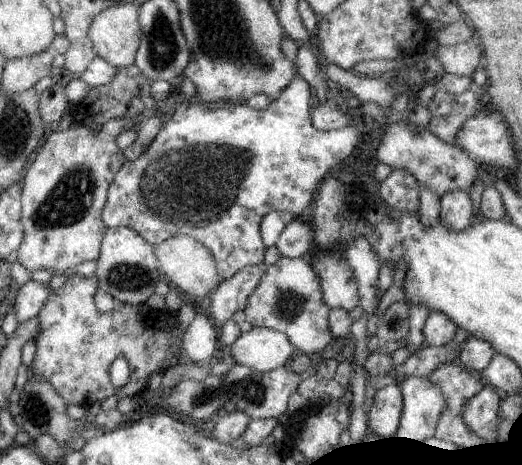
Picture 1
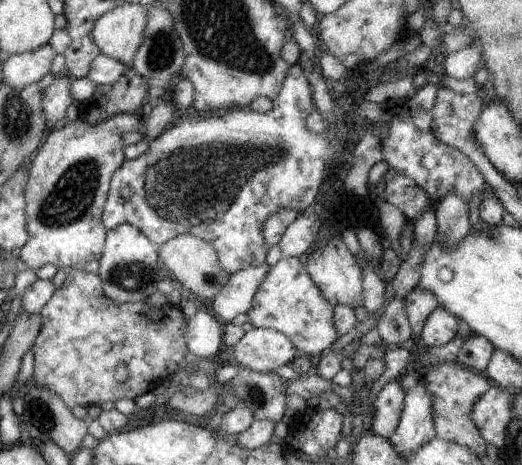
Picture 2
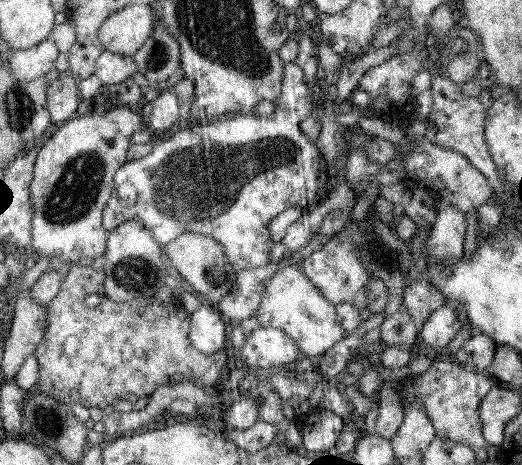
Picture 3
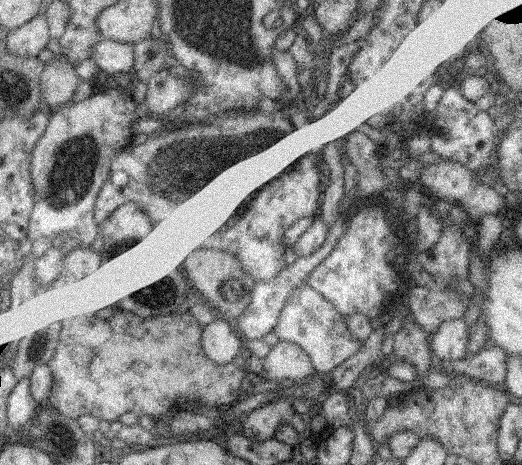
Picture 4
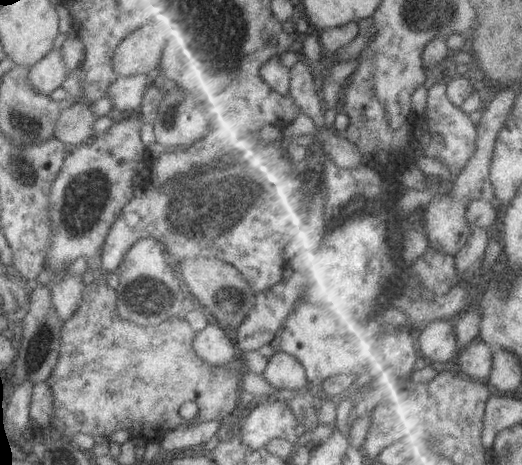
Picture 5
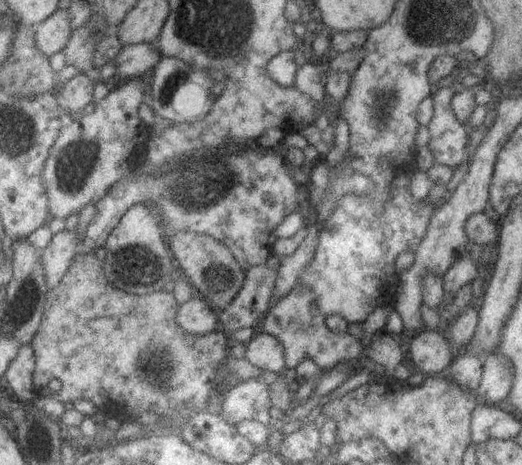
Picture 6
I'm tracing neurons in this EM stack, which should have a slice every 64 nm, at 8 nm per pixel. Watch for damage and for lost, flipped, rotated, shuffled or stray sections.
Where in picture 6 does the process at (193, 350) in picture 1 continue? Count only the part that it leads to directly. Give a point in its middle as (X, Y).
(196, 317)

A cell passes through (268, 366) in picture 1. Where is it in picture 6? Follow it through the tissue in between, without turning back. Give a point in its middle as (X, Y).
(263, 352)

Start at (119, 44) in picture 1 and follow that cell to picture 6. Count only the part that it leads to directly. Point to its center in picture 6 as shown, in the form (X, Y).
(141, 26)

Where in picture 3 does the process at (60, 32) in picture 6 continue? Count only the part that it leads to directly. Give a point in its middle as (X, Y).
(28, 64)

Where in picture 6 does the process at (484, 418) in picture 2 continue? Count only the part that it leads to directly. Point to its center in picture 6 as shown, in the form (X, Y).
(486, 422)

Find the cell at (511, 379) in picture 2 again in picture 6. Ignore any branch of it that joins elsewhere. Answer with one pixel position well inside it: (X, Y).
(496, 371)

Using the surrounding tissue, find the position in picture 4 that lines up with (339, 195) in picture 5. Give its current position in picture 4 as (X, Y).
(351, 188)

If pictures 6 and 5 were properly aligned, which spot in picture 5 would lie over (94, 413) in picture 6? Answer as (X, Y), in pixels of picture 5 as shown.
(123, 442)

